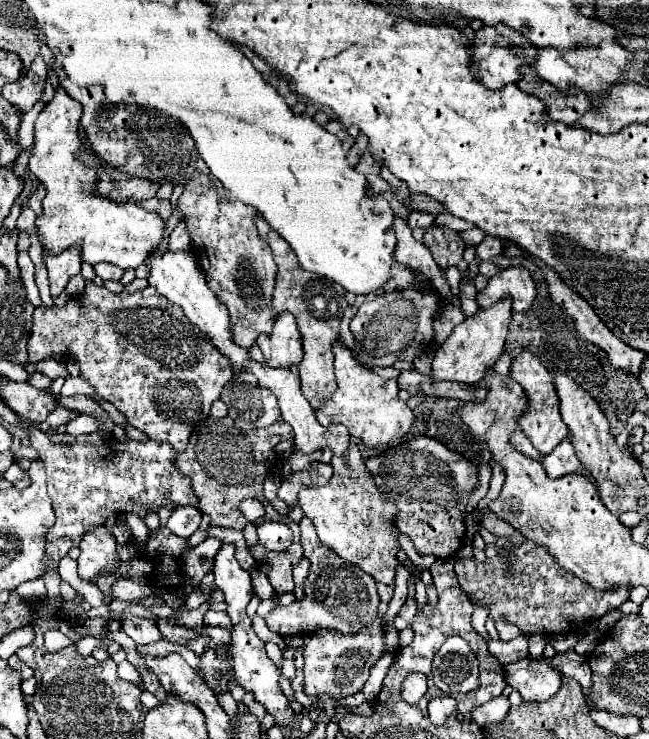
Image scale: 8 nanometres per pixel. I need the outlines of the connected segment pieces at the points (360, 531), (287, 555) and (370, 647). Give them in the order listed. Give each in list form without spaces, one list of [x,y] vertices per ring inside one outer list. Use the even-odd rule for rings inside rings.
[[[354,441],[348,448],[347,457],[332,458],[334,475],[330,483],[324,487],[300,489],[300,507],[304,515],[312,519],[320,541],[336,555],[370,573],[378,583],[394,585],[394,575],[400,563],[396,557],[400,543],[394,533],[398,507],[378,491],[359,449],[360,445]]]
[[[266,503],[264,507],[266,507],[266,515],[262,519],[258,519],[256,525],[260,525],[264,521],[280,521],[280,523],[286,523],[292,529],[292,533],[294,533],[294,541],[292,541],[292,547],[288,547],[286,551],[274,553],[274,557],[262,557],[260,551],[254,551],[254,549],[250,553],[254,555],[256,567],[268,577],[268,581],[274,587],[276,593],[292,593],[294,591],[292,569],[296,567],[296,563],[304,555],[302,545],[300,545],[300,529],[298,529],[298,525],[290,517],[276,513],[276,509],[270,503]]]
[[[382,617],[374,621],[368,629],[362,629],[356,635],[342,635],[338,631],[316,631],[306,635],[304,639],[304,693],[312,697],[328,695],[328,697],[348,697],[362,691],[370,667],[382,657],[384,651],[384,627]]]

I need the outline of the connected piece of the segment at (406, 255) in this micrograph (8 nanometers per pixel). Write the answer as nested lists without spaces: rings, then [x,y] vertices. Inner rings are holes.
[[[402,217],[394,219],[394,229],[396,229],[396,239],[398,239],[398,247],[396,247],[396,261],[410,267],[410,269],[418,269],[422,271],[432,287],[438,291],[440,297],[446,297],[448,303],[452,303],[452,293],[450,293],[450,285],[446,283],[444,273],[438,269],[436,261],[432,259],[432,253],[426,249],[424,243],[416,241],[412,237],[412,229],[406,227]]]

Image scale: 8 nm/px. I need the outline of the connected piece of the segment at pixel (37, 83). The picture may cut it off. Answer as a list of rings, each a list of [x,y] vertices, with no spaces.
[[[36,57],[32,69],[28,73],[22,73],[18,81],[6,83],[2,89],[2,97],[12,103],[20,113],[30,111],[42,97],[44,85],[46,85],[48,69],[40,57]]]

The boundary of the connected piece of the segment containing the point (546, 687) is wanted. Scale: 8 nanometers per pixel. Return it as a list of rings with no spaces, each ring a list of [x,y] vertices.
[[[522,659],[504,667],[506,683],[520,693],[524,703],[546,701],[558,687],[562,673],[548,665],[548,659]]]

